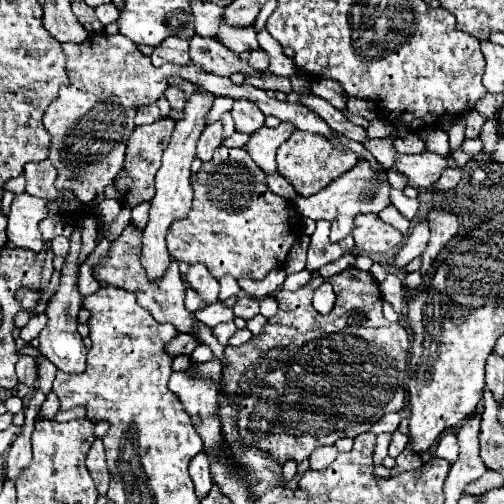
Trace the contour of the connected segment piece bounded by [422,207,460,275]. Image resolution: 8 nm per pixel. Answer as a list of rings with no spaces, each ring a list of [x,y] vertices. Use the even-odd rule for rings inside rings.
[[[432,209],[428,213],[428,225],[430,225],[430,239],[422,253],[422,275],[432,267],[438,253],[444,249],[444,245],[458,233],[458,217],[448,209]]]

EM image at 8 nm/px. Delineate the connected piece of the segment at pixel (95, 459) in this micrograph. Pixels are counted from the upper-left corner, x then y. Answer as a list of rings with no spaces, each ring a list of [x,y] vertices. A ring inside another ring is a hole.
[[[96,439],[94,445],[88,451],[88,459],[86,459],[86,467],[96,483],[96,489],[100,495],[106,495],[108,491],[108,481],[110,481],[110,473],[106,469],[106,457],[104,457],[104,447],[102,447],[102,439]]]

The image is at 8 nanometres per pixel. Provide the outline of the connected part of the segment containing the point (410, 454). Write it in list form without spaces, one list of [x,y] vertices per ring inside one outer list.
[[[410,443],[406,445],[406,449],[396,457],[396,465],[392,467],[392,475],[398,475],[398,473],[404,473],[404,471],[414,471],[422,467],[422,459],[420,455],[416,455],[416,451],[410,449]]]

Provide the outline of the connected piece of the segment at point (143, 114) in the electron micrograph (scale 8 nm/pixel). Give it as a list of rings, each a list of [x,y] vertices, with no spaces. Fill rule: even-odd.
[[[156,103],[144,105],[144,107],[140,107],[140,111],[136,111],[136,125],[148,125],[148,123],[156,123],[160,119],[162,119],[162,115],[160,115],[160,109]]]

